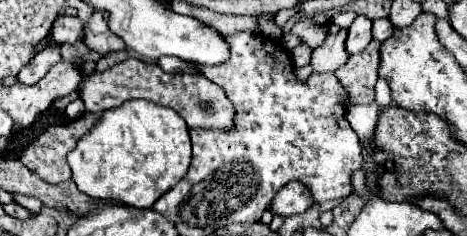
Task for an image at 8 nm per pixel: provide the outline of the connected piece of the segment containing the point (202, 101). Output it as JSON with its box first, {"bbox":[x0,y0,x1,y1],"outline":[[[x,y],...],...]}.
{"bbox":[80,57,236,131],"outline":[[[128,57],[126,61],[98,73],[94,71],[90,79],[84,83],[80,97],[86,105],[86,111],[100,113],[114,107],[120,107],[122,103],[130,99],[146,99],[164,107],[172,107],[178,111],[178,115],[188,123],[190,129],[222,129],[228,131],[234,127],[236,109],[234,103],[226,97],[220,85],[206,81],[202,75],[184,75],[184,73],[166,73],[158,65],[144,63],[140,59]]]}

